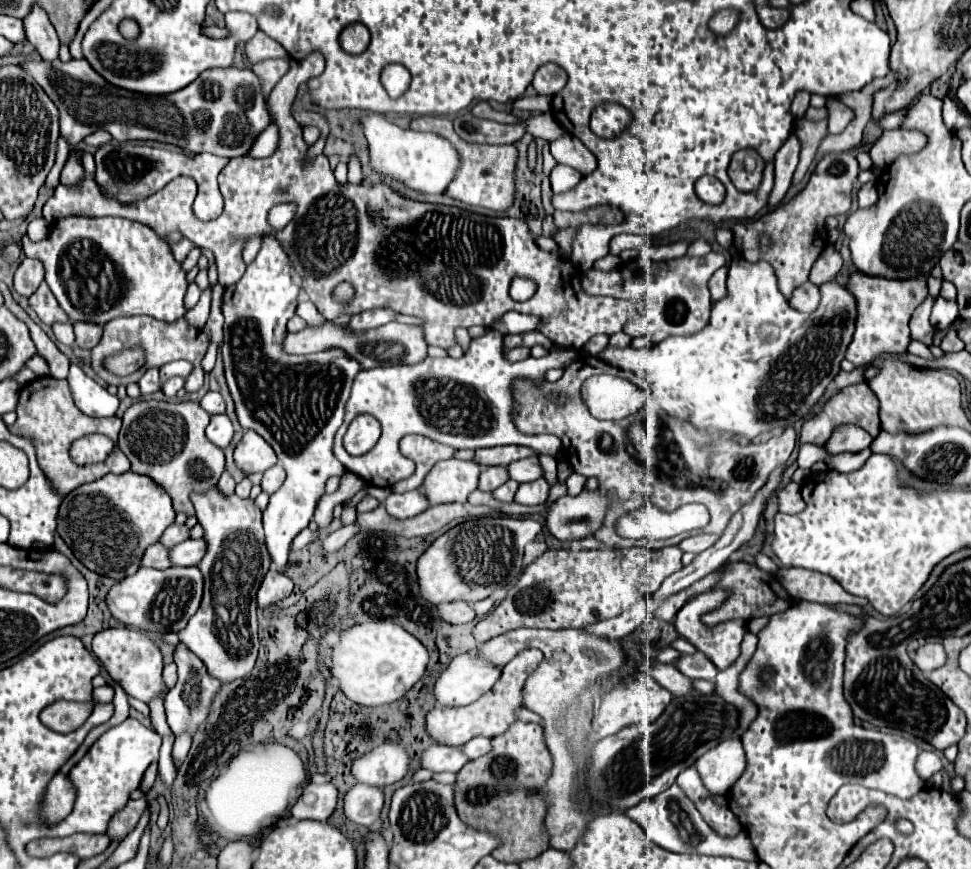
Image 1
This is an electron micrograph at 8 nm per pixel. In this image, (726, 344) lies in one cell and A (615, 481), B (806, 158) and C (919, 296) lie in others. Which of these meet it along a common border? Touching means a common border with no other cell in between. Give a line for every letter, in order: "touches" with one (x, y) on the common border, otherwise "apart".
A: touches (688, 422)
B: apart
C: touches (855, 317)

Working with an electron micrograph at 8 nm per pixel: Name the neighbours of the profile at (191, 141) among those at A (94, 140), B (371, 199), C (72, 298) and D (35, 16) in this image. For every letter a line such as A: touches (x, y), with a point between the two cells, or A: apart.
A: touches (99, 130)
B: touches (268, 110)
C: apart
D: touches (49, 61)

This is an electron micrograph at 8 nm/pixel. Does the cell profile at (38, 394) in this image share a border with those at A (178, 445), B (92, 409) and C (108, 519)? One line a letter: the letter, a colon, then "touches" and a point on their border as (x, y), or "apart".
A: touches (125, 455)
B: touches (80, 409)
C: touches (97, 479)

